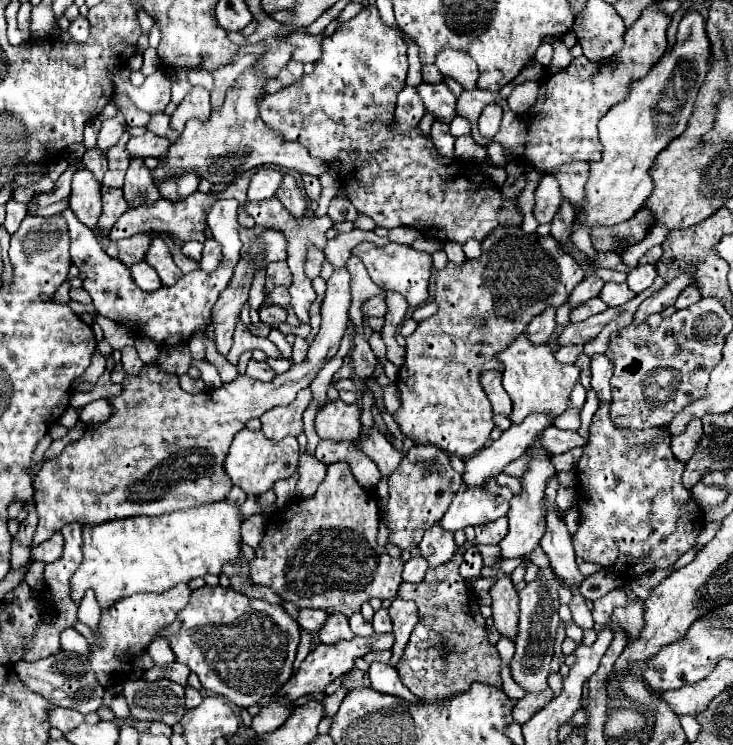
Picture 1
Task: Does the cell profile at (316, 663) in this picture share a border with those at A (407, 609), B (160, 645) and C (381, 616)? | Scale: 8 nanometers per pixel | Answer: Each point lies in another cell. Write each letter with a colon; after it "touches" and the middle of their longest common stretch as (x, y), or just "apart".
A: touches (393, 640)
B: apart
C: touches (382, 632)

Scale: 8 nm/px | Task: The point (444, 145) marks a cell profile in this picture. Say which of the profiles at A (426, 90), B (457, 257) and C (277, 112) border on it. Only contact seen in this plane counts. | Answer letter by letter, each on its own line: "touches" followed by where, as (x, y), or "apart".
A: touches (441, 122)
B: apart
C: touches (438, 152)

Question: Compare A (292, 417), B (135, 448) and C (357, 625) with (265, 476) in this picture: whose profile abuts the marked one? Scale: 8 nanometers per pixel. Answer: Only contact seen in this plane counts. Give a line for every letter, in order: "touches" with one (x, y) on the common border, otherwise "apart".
A: touches (275, 439)
B: touches (226, 456)
C: apart

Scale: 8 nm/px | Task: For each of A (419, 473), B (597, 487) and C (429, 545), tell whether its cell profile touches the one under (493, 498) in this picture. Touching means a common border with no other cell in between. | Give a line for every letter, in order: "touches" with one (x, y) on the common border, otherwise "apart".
A: touches (450, 502)
B: apart
C: touches (444, 528)

